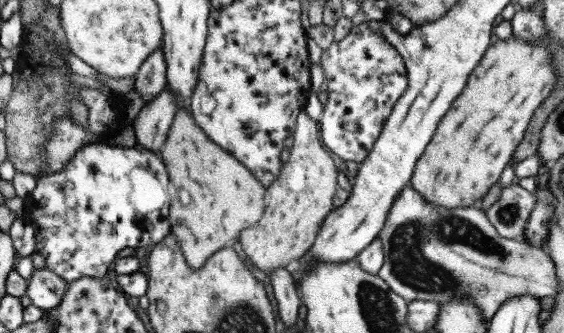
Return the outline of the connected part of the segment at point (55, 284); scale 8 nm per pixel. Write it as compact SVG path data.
M48 268L35 269L27 281L25 301L45 312L62 301L69 284Z

